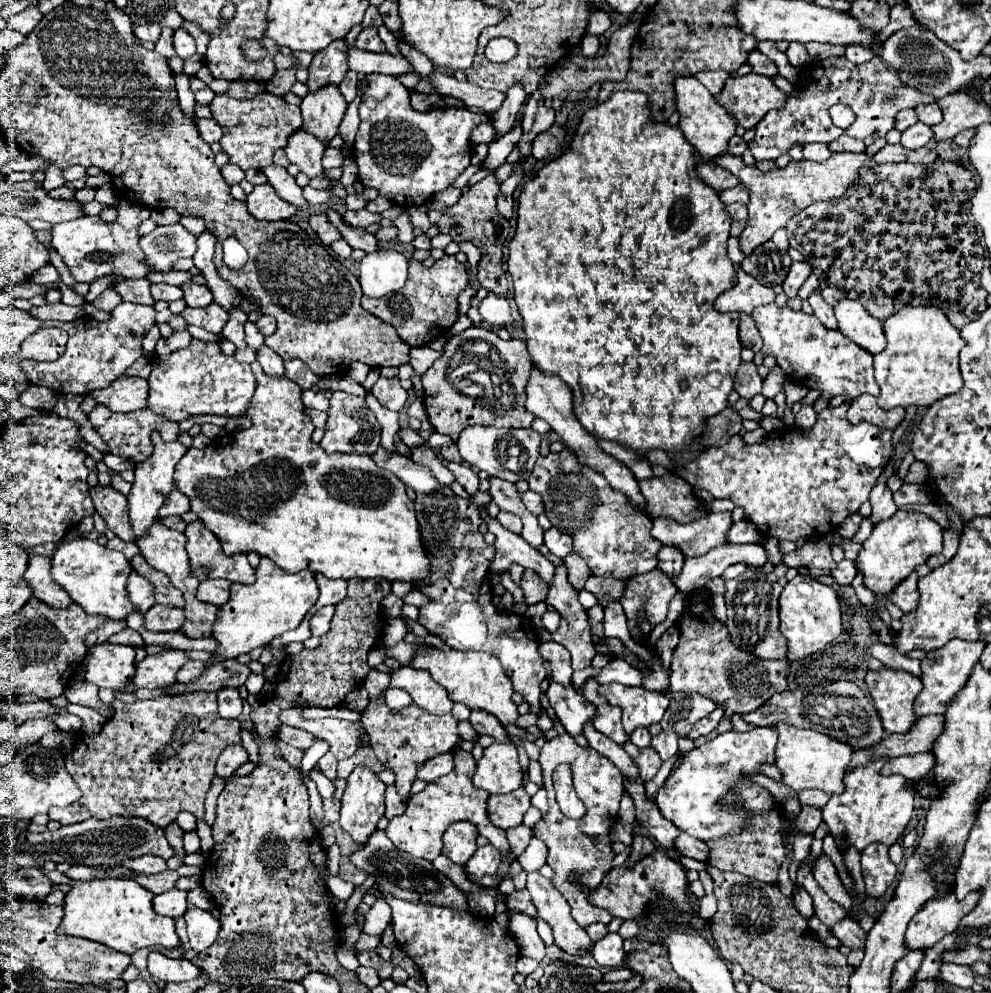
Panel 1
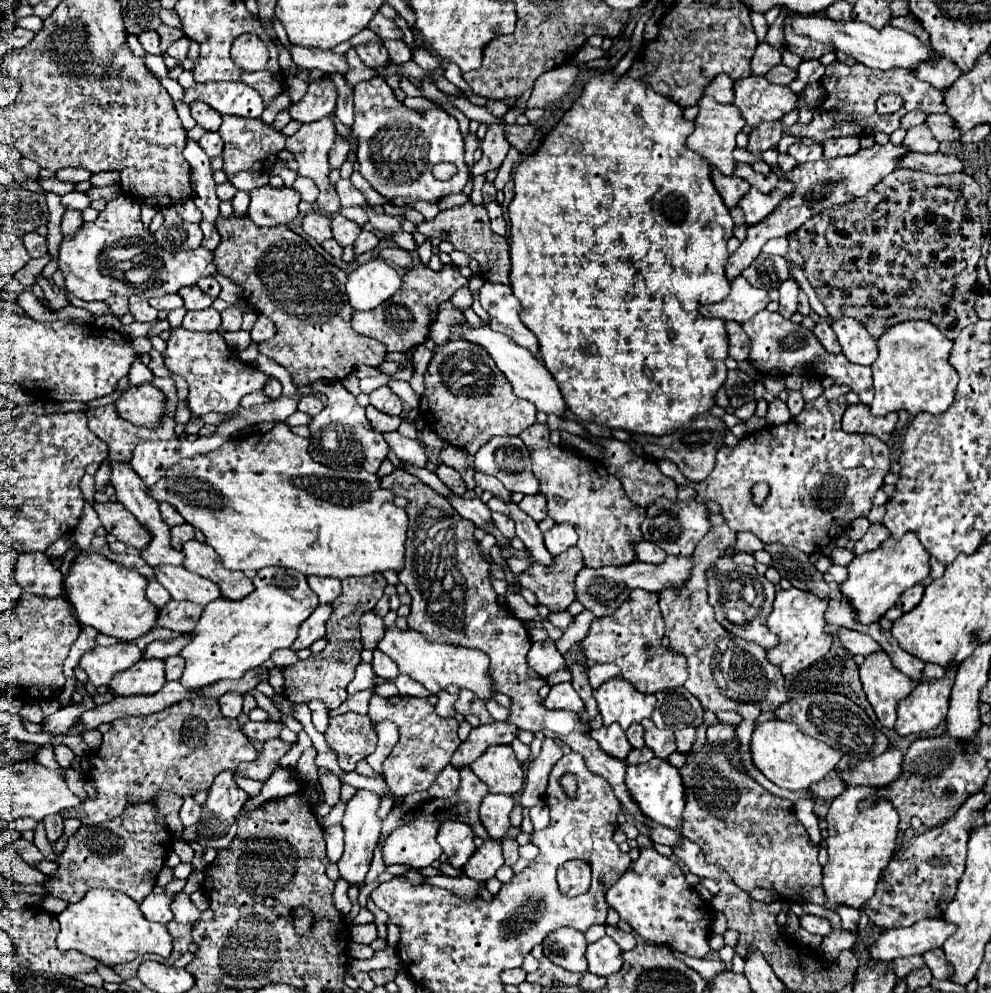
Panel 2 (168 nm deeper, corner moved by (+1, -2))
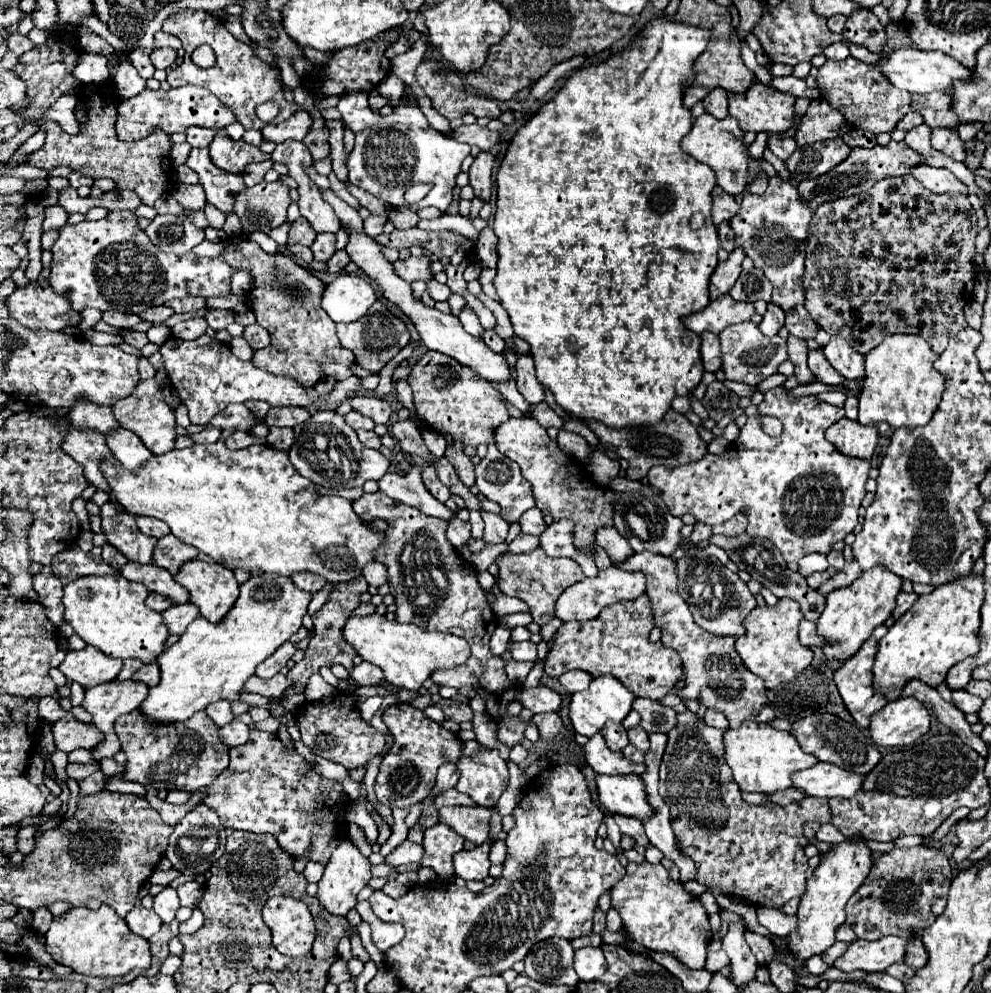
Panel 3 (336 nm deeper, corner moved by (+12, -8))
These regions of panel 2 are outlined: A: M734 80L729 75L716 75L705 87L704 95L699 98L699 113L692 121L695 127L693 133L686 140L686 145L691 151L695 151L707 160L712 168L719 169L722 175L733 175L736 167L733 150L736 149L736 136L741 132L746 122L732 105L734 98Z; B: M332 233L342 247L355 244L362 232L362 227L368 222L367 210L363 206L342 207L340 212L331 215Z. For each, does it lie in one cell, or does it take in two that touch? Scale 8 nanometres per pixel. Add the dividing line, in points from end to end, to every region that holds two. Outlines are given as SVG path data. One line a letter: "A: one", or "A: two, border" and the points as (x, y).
A: two, border (704, 94), (710, 95), (719, 102), (731, 104)
B: two, border (339, 213), (353, 220), (361, 228)

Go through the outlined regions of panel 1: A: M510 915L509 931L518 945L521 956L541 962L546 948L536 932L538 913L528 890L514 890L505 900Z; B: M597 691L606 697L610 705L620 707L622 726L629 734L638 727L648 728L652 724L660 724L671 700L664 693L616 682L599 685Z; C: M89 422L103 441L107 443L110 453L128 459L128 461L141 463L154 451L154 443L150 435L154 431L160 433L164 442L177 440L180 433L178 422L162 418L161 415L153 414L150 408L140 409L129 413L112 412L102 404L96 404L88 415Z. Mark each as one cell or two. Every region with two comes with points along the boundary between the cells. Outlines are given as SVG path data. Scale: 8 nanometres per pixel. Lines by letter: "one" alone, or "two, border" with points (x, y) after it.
A: two, border (510, 915), (513, 912), (522, 911), (534, 920)
B: one
C: one

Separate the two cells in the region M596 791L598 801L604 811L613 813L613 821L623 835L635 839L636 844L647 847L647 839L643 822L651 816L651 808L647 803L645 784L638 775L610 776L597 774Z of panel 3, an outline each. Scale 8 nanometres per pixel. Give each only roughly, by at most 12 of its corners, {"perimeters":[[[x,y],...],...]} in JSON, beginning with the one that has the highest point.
{"perimeters":[[[597,774],[604,811],[651,816],[645,784],[638,775]],[[617,814],[613,821],[638,846],[650,844],[643,821]]]}

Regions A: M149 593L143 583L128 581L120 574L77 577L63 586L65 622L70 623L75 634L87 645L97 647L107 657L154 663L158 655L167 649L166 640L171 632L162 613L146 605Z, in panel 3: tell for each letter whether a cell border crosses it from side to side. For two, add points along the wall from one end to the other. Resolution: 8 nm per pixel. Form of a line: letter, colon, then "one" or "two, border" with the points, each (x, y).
A: one

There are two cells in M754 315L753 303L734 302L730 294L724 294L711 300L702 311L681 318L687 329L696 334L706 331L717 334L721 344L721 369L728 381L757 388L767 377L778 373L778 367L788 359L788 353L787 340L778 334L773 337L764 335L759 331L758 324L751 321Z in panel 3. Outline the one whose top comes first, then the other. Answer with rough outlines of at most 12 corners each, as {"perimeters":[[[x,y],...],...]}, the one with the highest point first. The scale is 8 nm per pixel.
{"perimeters":[[[730,294],[711,300],[702,311],[681,318],[696,334],[718,334],[751,320],[753,303]],[[751,320],[717,336],[728,381],[757,388],[788,359],[787,340]]]}

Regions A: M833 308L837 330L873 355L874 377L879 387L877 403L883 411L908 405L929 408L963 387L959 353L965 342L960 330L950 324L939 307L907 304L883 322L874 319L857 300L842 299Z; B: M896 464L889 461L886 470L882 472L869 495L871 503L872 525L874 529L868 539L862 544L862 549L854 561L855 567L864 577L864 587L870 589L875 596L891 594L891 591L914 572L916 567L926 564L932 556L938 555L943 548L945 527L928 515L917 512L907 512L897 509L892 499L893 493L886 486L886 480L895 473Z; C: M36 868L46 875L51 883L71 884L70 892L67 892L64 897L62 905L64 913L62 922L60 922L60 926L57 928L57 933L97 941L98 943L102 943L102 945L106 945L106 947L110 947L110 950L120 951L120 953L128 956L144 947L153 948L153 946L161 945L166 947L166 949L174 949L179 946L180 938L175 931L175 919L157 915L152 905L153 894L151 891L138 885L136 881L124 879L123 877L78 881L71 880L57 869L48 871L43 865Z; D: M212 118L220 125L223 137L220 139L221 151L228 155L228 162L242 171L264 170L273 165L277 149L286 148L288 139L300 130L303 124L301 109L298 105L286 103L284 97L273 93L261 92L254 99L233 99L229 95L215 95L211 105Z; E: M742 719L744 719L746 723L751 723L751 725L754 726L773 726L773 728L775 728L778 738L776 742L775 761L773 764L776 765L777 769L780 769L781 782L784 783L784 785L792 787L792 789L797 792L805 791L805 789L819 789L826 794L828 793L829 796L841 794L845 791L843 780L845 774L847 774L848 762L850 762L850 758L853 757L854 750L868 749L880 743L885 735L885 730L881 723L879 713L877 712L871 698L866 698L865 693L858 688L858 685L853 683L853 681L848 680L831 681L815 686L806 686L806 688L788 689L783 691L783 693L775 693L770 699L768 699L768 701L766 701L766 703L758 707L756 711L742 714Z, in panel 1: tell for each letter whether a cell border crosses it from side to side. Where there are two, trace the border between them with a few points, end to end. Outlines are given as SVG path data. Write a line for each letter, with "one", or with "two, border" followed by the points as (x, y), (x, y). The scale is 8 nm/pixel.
A: two, border (883, 322), (881, 326), (886, 339), (886, 345), (882, 350), (873, 355)
B: two, border (899, 510), (891, 517), (879, 521), (874, 526)
C: one
D: one
E: two, border (772, 725), (782, 721), (800, 728), (824, 732), (845, 742), (853, 750)

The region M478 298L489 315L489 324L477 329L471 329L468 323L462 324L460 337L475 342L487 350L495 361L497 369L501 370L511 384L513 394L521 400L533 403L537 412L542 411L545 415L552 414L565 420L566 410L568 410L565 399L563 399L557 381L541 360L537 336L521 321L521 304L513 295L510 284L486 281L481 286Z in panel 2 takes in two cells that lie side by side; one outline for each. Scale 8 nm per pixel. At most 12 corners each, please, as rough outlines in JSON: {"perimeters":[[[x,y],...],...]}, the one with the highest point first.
{"perimeters":[[[486,281],[478,297],[488,327],[541,360],[510,284]],[[487,324],[460,326],[487,350],[513,394],[565,420],[557,381],[542,360]]]}

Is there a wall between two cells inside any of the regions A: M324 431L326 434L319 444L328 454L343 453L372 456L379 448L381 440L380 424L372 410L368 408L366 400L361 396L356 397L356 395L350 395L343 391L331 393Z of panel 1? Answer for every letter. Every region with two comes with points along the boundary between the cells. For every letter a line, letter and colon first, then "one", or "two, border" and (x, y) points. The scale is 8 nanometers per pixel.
A: one

